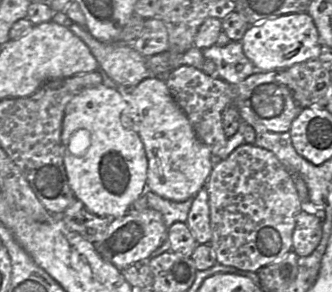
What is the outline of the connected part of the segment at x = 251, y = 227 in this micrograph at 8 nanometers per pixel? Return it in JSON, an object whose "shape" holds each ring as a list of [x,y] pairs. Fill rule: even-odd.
{"shape":[[[244,143],[227,158],[215,162],[206,182],[210,209],[210,246],[218,264],[243,271],[257,272],[260,268],[281,260],[292,250],[292,234],[296,216],[302,210],[293,176],[271,151]]]}

